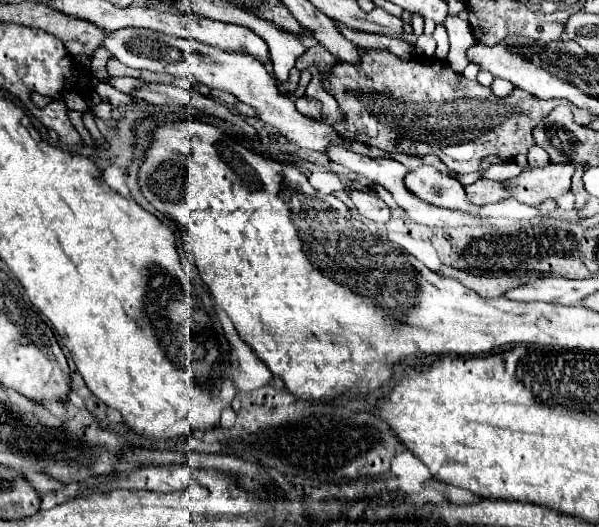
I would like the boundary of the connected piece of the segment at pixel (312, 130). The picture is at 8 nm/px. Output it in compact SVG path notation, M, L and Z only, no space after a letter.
M118 29L106 35L102 43L112 57L116 57L120 63L132 69L150 69L150 71L160 71L160 73L170 73L170 75L180 75L180 77L194 77L196 81L208 85L210 89L218 91L228 91L234 97L238 97L242 103L252 105L258 111L258 117L276 127L284 137L288 137L292 143L298 147L314 149L320 153L326 153L330 145L340 145L346 147L346 141L322 119L308 119L300 115L294 107L294 101L284 97L272 75L264 69L264 65L252 57L252 55L242 55L242 53L228 53L204 43L198 43L194 39L180 39L180 37L170 37L152 29Z

